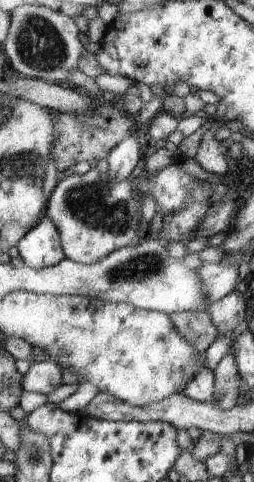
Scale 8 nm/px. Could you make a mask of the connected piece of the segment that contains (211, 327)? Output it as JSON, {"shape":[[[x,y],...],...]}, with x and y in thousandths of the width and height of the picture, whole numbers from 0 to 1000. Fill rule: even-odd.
{"shape":[[[815,645],[677,647],[665,656],[681,664],[697,689],[748,707],[787,734],[854,703],[854,678],[831,668]]]}

